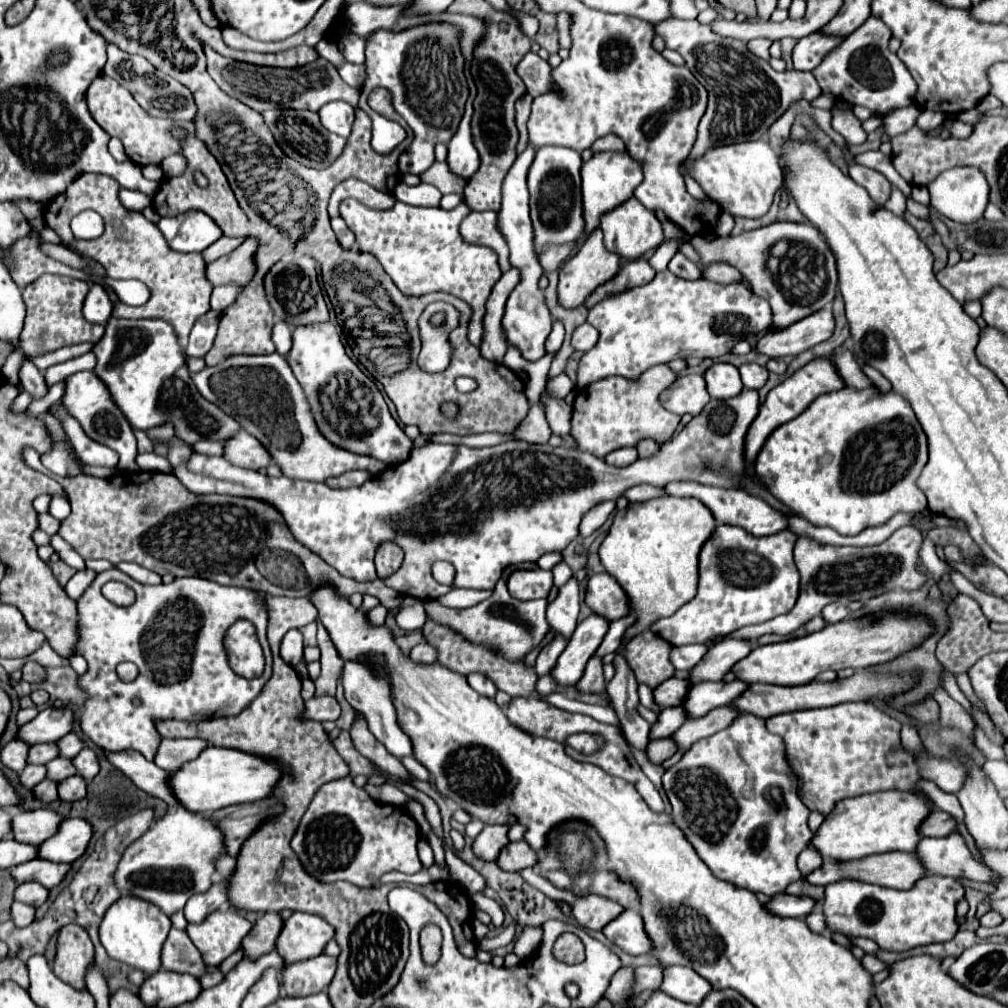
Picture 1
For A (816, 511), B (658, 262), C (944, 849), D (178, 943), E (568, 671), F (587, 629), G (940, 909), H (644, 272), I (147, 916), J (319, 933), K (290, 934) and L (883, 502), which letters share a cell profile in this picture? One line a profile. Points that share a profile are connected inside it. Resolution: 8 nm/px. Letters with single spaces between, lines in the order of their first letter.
A L
B
C
D
E F
G
H
I
J K

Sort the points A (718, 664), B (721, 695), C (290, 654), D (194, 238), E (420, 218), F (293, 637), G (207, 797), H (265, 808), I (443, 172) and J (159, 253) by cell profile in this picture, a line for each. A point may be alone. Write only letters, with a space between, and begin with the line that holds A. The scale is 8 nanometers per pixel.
A
B
C F
D
E
G
H
I
J

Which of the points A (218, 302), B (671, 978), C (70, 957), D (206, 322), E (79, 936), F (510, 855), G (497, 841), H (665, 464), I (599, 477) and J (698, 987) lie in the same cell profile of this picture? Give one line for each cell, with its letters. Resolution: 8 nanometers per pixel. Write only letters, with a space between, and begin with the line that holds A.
A
B J
C E
D
F
G
H I

